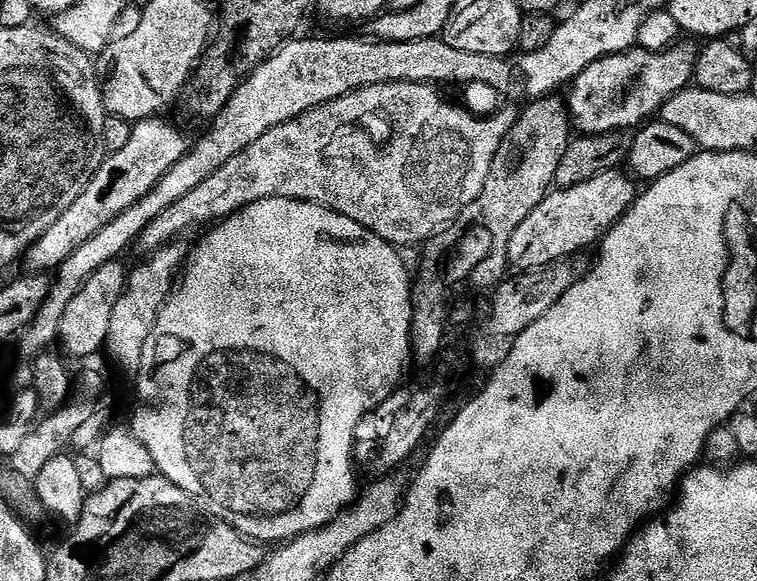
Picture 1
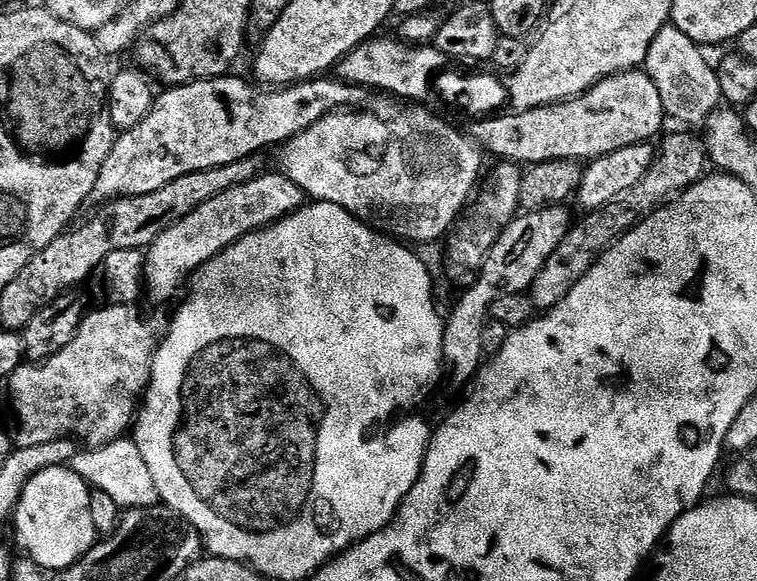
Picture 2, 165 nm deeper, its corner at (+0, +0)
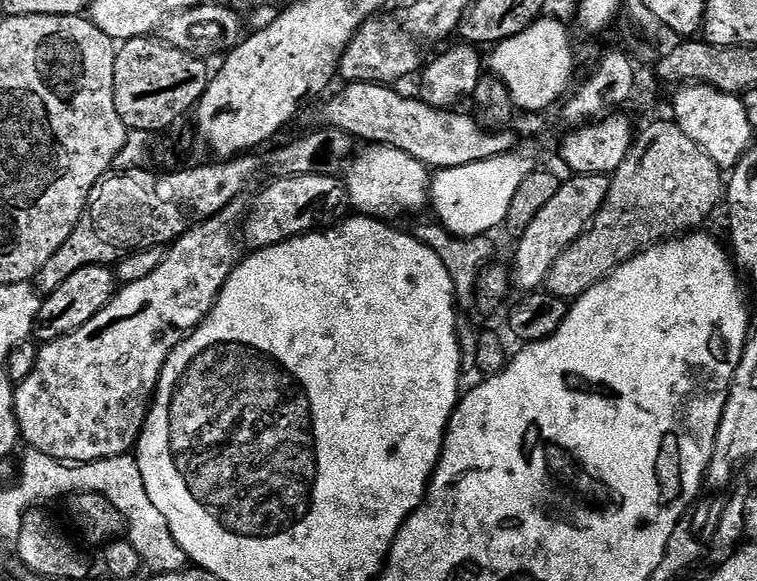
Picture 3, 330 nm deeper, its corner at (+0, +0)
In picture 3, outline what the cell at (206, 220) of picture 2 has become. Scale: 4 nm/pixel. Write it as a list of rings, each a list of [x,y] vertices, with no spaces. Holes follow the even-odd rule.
[[[285,176],[273,179],[256,196],[256,201],[250,204],[250,211],[242,221],[242,240],[249,249],[269,248],[295,236],[305,236],[308,232],[323,230],[345,219],[344,208],[349,207],[348,193],[341,181],[335,176]]]

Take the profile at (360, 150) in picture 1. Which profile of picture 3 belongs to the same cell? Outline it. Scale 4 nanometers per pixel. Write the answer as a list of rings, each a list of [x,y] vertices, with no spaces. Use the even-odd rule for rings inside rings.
[[[372,144],[365,152],[357,151],[353,155],[346,171],[342,176],[342,183],[348,193],[348,202],[359,215],[370,216],[373,220],[396,222],[399,216],[408,216],[411,212],[420,212],[428,204],[428,180],[430,184],[430,170],[418,158],[410,158],[397,148],[387,148],[384,144]]]

